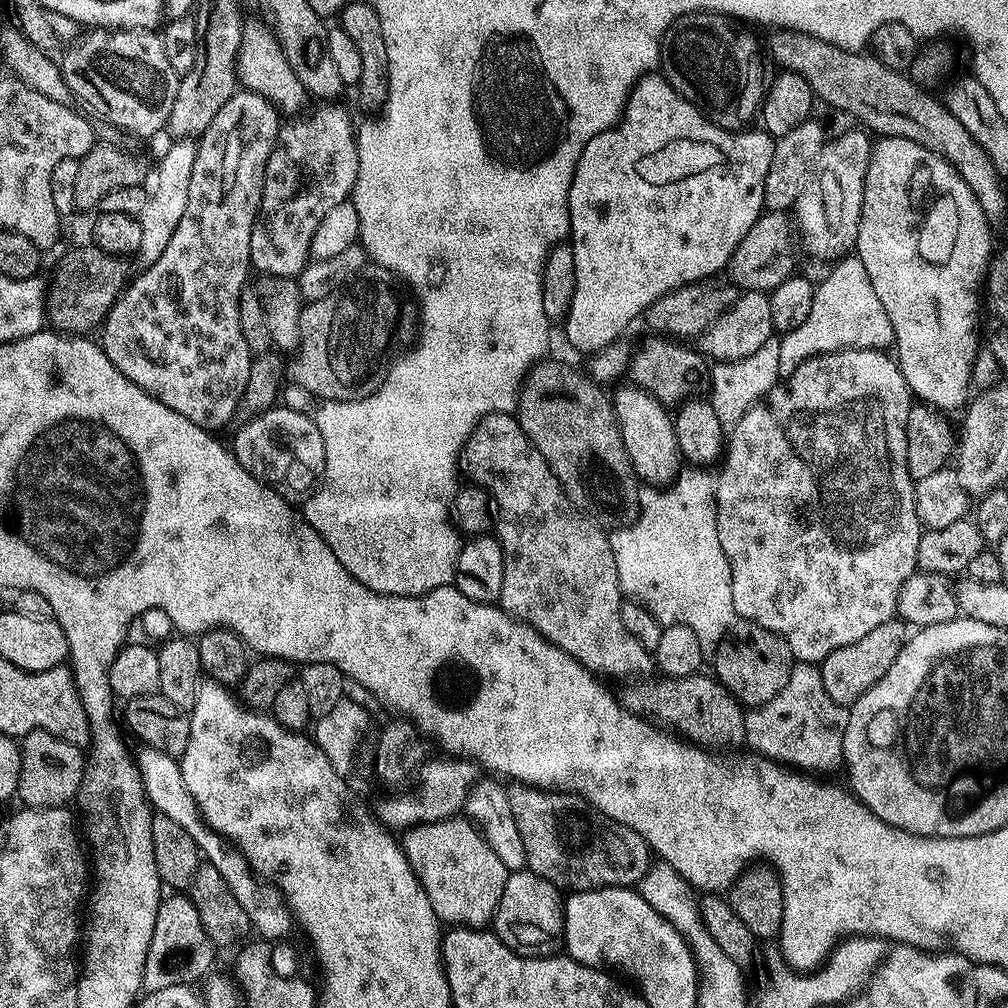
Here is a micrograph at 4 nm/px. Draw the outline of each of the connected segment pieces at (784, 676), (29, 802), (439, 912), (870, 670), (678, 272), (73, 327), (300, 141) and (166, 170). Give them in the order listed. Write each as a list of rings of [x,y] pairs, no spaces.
[[[735,619],[726,630],[722,642],[714,653],[714,675],[744,706],[765,704],[786,682],[792,673],[794,657],[790,646],[777,632],[758,626],[753,620]]]
[[[41,728],[28,732],[19,741],[20,773],[16,796],[29,808],[63,808],[75,797],[84,777],[86,763],[81,745],[66,742],[62,737]]]
[[[453,818],[429,824],[416,824],[403,833],[402,847],[410,862],[410,870],[414,870],[422,890],[426,890],[426,898],[430,898],[430,906],[441,922],[448,926],[473,930],[483,929],[493,923],[498,910],[498,902],[502,898],[502,890],[506,890],[510,873],[502,862],[502,858],[498,858],[498,854],[490,850],[486,838],[471,820]]]
[[[893,618],[870,630],[870,634],[858,638],[858,642],[850,642],[850,646],[838,646],[838,650],[831,652],[818,665],[828,693],[839,704],[851,706],[857,698],[866,694],[866,690],[870,690],[870,686],[878,682],[878,678],[882,678],[882,674],[886,674],[886,670],[890,670],[890,666],[894,666],[894,658],[902,654],[909,635],[909,625],[899,618]]]
[[[649,74],[637,81],[636,85],[632,87],[632,93],[628,95],[628,105],[624,108],[624,115],[615,130],[609,130],[598,134],[594,138],[590,138],[590,142],[586,142],[582,158],[578,158],[578,166],[574,170],[574,182],[570,182],[570,198],[568,205],[570,206],[570,247],[574,254],[574,298],[572,299],[572,308],[568,311],[566,319],[563,321],[562,327],[564,332],[568,335],[568,340],[580,352],[588,352],[587,354],[594,354],[603,349],[607,344],[613,344],[621,339],[620,336],[624,332],[624,328],[628,328],[632,324],[632,320],[636,320],[645,315],[649,305],[653,303],[660,296],[665,296],[668,292],[673,292],[676,288],[681,288],[687,284],[693,284],[699,280],[707,280],[715,277],[717,274],[723,273],[728,267],[728,260],[731,258],[734,250],[738,246],[738,242],[742,242],[742,238],[746,238],[747,231],[750,226],[754,226],[754,222],[758,222],[758,218],[765,211],[763,187],[766,186],[766,174],[770,169],[771,158],[774,157],[776,141],[763,130],[757,132],[748,132],[752,130],[729,130],[727,128],[719,128],[714,121],[709,120],[699,108],[696,108],[686,98],[682,98],[672,89],[670,82],[665,80],[663,75]]]
[[[85,242],[81,248],[72,248],[56,264],[52,272],[51,282],[46,288],[46,320],[55,331],[61,334],[88,334],[91,328],[99,329],[103,325],[104,317],[112,309],[112,304],[126,287],[124,280],[123,259],[114,257],[109,252],[103,252],[91,242]]]
[[[320,106],[314,116],[304,118],[296,118],[293,124],[288,122],[281,123],[280,132],[276,136],[276,145],[270,154],[270,158],[266,162],[266,174],[264,175],[264,185],[262,186],[262,202],[260,209],[256,215],[254,222],[254,230],[250,234],[250,258],[252,259],[252,268],[255,271],[266,272],[267,277],[275,278],[278,276],[287,276],[289,278],[299,277],[300,271],[304,269],[310,262],[308,250],[310,242],[314,238],[314,230],[318,230],[318,226],[322,222],[322,218],[326,218],[329,210],[334,210],[334,206],[338,206],[343,200],[349,199],[354,182],[358,178],[358,146],[356,145],[356,132],[352,128],[352,120],[343,112],[342,109],[336,108],[340,106]]]
[[[176,140],[164,152],[164,157],[156,164],[156,169],[149,171],[142,181],[142,187],[148,193],[148,201],[142,206],[139,222],[142,226],[142,242],[134,257],[141,269],[149,268],[158,258],[162,258],[162,250],[174,238],[174,230],[178,222],[182,222],[182,213],[186,210],[186,197],[190,195],[190,170],[194,170],[197,141]]]

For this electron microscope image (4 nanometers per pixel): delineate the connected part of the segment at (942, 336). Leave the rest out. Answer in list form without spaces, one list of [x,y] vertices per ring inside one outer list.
[[[874,154],[870,158],[864,175],[862,214],[854,255],[865,266],[893,326],[894,359],[913,397],[938,410],[946,410],[963,405],[970,396],[972,368],[978,353],[976,315],[982,312],[981,288],[994,255],[993,229],[986,214],[982,214],[982,206],[978,206],[978,198],[974,198],[974,190],[962,182],[954,166],[940,156],[916,155],[920,156]]]

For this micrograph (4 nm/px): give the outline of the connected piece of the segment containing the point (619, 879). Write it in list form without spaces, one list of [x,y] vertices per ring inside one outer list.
[[[519,782],[509,783],[507,789],[514,823],[518,826],[522,846],[526,849],[527,871],[546,878],[557,888],[569,893],[589,892],[595,888],[627,888],[637,885],[644,877],[650,863],[650,849],[637,832],[630,830],[630,826],[622,826],[606,818],[606,814],[599,812],[593,804],[568,792],[550,792]]]

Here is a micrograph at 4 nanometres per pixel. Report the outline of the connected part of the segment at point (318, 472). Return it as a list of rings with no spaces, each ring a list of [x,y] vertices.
[[[274,406],[263,412],[261,416],[255,416],[253,420],[243,421],[239,425],[241,428],[236,432],[236,441],[231,441],[230,447],[236,453],[238,462],[242,462],[242,466],[251,476],[261,480],[263,484],[269,484],[281,496],[303,497],[313,491],[314,485],[324,475],[326,450],[322,446],[322,434],[318,430],[315,419],[309,413],[307,416],[296,408],[280,407]]]

